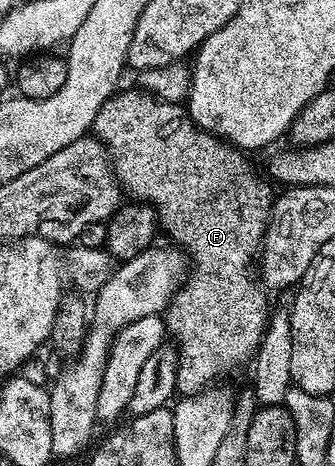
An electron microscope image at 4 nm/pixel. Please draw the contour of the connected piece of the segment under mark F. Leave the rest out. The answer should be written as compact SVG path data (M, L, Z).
M140 89L134 91L119 90L110 96L110 99L103 104L102 108L96 113L92 126L93 134L99 143L108 152L109 164L112 168L114 178L120 184L121 190L126 191L131 200L139 203L145 203L154 208L156 212L156 223L159 228L166 230L166 235L171 244L175 248L184 252L185 258L189 263L188 274L183 278L182 286L174 292L164 310L165 330L168 332L169 338L177 348L178 364L176 364L176 391L179 396L196 395L199 391L207 390L211 386L210 383L217 375L222 375L225 371L230 371L233 367L238 367L247 362L253 356L255 347L262 339L263 330L268 322L268 310L266 311L266 295L267 292L250 276L250 266L255 266L256 260L260 255L262 246L262 236L266 234L266 224L270 222L270 208L272 206L272 194L250 172L250 167L246 164L247 156L241 150L235 149L225 142L219 141L209 132L201 131L198 127L190 122L189 116L185 110L177 103L163 103L155 99L152 95L145 93Z

